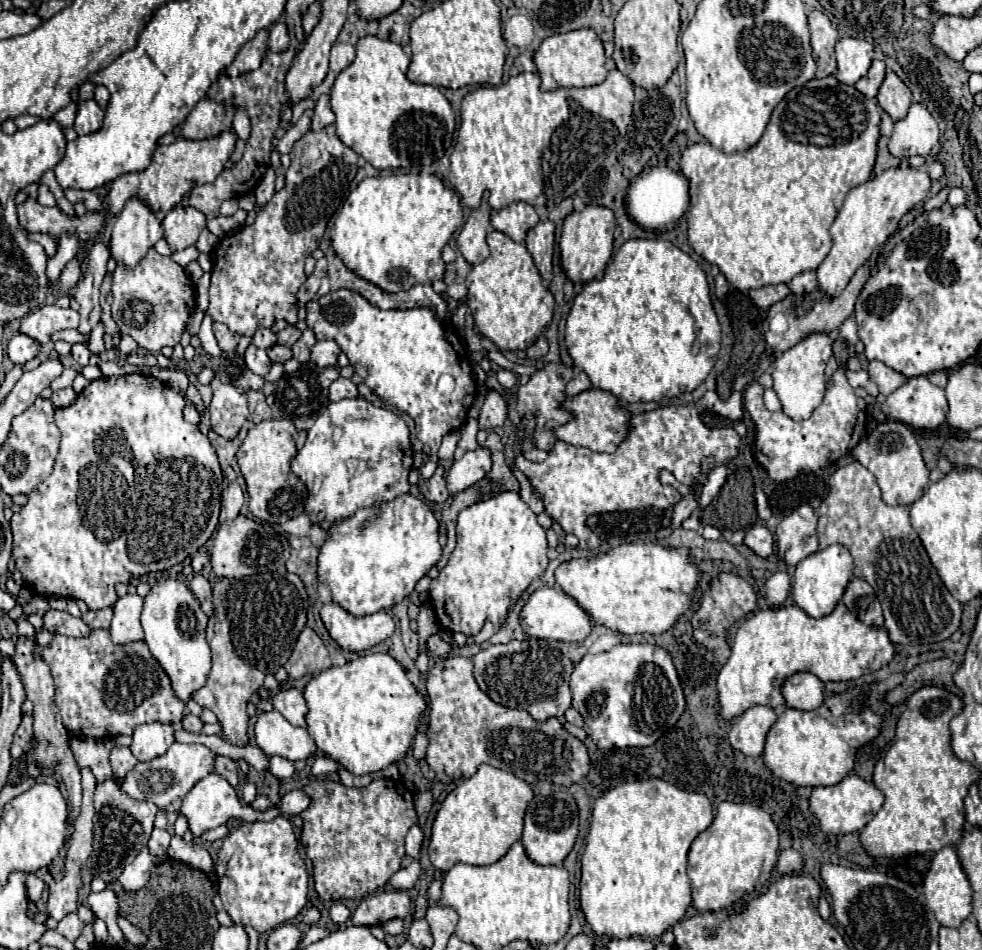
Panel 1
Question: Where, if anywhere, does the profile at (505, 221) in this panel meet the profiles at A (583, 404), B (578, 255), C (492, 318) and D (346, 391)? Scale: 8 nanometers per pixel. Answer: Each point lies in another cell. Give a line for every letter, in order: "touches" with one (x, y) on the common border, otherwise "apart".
A: apart
B: apart
C: touches (508, 236)
D: apart

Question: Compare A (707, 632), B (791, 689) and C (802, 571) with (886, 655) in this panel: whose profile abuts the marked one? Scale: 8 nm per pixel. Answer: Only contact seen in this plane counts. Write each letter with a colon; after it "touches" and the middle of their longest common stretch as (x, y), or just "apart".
A: touches (729, 654)
B: touches (796, 673)
C: touches (811, 615)

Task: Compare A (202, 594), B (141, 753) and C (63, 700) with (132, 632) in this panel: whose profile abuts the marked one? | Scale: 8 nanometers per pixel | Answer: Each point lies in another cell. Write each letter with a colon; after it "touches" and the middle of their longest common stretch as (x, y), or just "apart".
A: apart
B: apart
C: touches (118, 643)

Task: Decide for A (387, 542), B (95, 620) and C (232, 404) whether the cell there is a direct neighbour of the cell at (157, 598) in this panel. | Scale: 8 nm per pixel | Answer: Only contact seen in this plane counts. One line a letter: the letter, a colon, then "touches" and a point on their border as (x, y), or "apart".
A: apart
B: apart
C: apart

